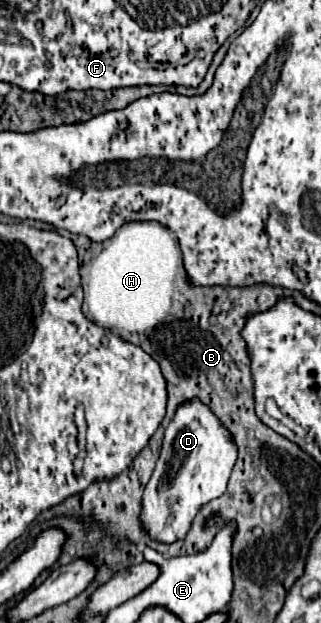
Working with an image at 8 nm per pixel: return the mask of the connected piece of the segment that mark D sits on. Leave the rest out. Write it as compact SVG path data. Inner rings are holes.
M198 399L182 403L164 433L160 459L144 487L140 521L146 535L160 543L184 539L196 513L226 491L234 463L236 447L218 417L204 403L198 403Z

